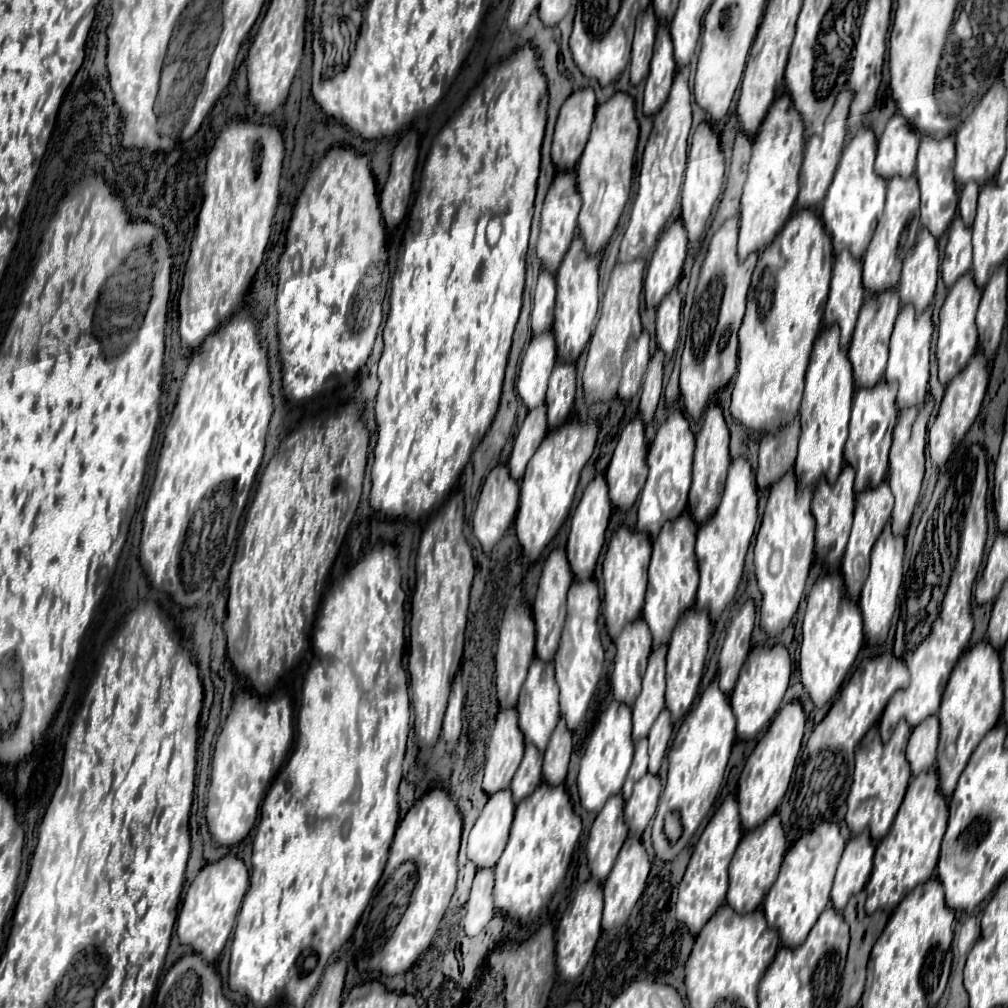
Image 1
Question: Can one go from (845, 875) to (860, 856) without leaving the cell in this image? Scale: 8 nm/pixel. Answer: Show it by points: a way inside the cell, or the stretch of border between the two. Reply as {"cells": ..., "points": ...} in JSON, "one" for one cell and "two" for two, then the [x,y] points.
{"cells":"one","points":[[852,868]]}

